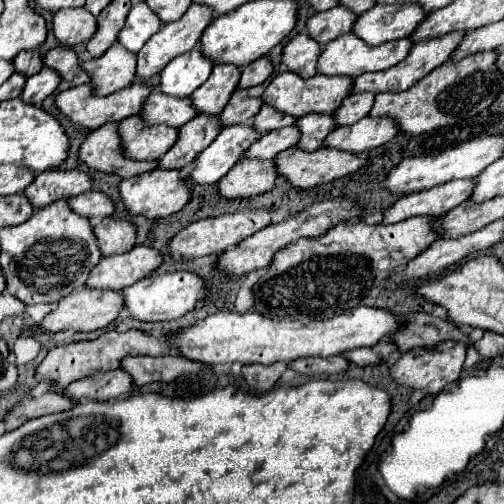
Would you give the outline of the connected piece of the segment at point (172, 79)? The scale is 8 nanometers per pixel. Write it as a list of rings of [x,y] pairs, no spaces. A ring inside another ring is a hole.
[[[198,48],[174,58],[160,72],[160,92],[174,98],[190,96],[200,84],[208,80],[212,72],[212,62],[202,56]]]

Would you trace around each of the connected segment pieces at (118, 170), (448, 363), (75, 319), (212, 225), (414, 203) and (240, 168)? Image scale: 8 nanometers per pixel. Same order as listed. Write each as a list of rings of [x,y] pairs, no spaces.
[[[108,122],[84,138],[84,142],[80,144],[80,150],[78,150],[78,158],[80,158],[80,162],[84,162],[92,170],[112,172],[122,178],[132,178],[136,174],[154,170],[158,164],[156,160],[154,162],[126,160],[118,152],[120,152],[118,124]]]
[[[442,342],[436,348],[414,348],[406,354],[400,356],[400,360],[390,366],[390,378],[404,388],[410,390],[422,390],[426,394],[438,394],[442,392],[442,388],[450,382],[456,382],[462,370],[462,362],[466,356],[466,346],[462,342]]]
[[[76,290],[68,294],[68,298],[62,298],[56,304],[56,310],[48,312],[40,322],[38,328],[42,332],[64,332],[64,330],[74,330],[74,332],[92,332],[106,328],[122,310],[122,294],[120,292],[106,292],[106,290]]]
[[[250,210],[250,212],[234,212],[224,214],[216,218],[202,218],[184,230],[180,230],[170,242],[168,250],[174,260],[190,260],[190,258],[202,258],[208,254],[222,254],[224,250],[240,244],[250,234],[266,228],[270,224],[270,210]]]
[[[452,180],[430,190],[404,196],[384,210],[382,224],[402,222],[412,216],[442,216],[448,210],[460,206],[464,200],[468,200],[472,190],[472,180]]]
[[[242,158],[220,182],[218,192],[224,200],[250,198],[274,188],[276,164],[272,160],[246,160]]]

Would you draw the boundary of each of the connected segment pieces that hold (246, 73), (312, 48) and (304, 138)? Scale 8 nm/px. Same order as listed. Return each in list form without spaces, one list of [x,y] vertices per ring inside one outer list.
[[[266,56],[258,58],[256,62],[242,68],[242,76],[240,76],[240,82],[238,82],[236,88],[240,90],[240,88],[252,88],[256,84],[262,84],[270,74],[272,74],[270,60]]]
[[[296,34],[282,50],[282,64],[294,74],[310,78],[316,74],[318,54],[320,54],[318,42],[314,42],[308,34]]]
[[[306,114],[306,116],[298,118],[296,126],[298,126],[300,134],[302,134],[300,136],[300,142],[296,142],[296,146],[300,150],[308,150],[308,152],[318,150],[322,146],[322,142],[324,142],[326,134],[336,128],[334,118],[332,116],[326,116],[326,114],[320,114],[320,116]]]

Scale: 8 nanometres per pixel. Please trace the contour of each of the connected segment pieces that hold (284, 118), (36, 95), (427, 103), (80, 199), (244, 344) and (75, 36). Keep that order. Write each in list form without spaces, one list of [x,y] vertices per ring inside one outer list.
[[[262,106],[260,112],[254,116],[254,130],[256,132],[270,132],[270,130],[278,130],[278,128],[284,128],[284,126],[292,126],[296,122],[294,116],[288,116],[288,114],[282,114],[278,110],[274,110],[272,106]]]
[[[40,70],[38,74],[26,78],[24,90],[20,98],[28,104],[40,104],[46,96],[50,96],[60,82],[60,76],[54,70]]]
[[[476,52],[462,62],[446,62],[432,74],[418,80],[412,88],[396,94],[376,94],[374,106],[368,116],[384,116],[396,120],[396,126],[406,136],[426,134],[444,126],[454,126],[486,110],[500,92],[502,74],[494,66],[496,52]]]
[[[90,190],[90,192],[84,192],[80,196],[74,196],[74,198],[68,198],[66,200],[68,206],[72,208],[72,212],[84,216],[84,218],[90,218],[96,222],[100,222],[102,218],[110,216],[114,212],[114,204],[112,200],[102,194],[102,192],[96,192],[96,190]]]
[[[360,306],[346,314],[334,316],[330,320],[312,320],[302,324],[298,320],[270,320],[258,312],[218,312],[200,320],[188,330],[180,330],[172,338],[172,346],[180,350],[184,358],[202,362],[202,364],[272,364],[272,362],[292,362],[296,358],[330,358],[344,354],[354,348],[374,346],[380,338],[388,338],[394,330],[400,330],[402,320],[392,314],[388,308],[370,308]]]
[[[68,8],[52,14],[52,32],[64,46],[86,42],[96,32],[96,18],[86,8]]]

